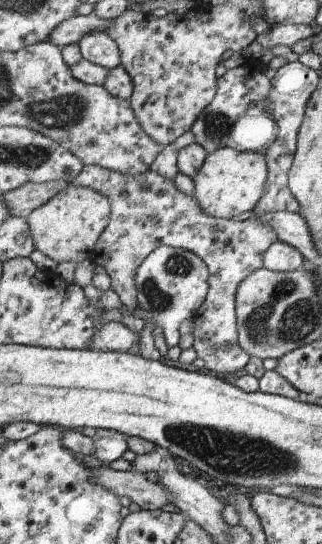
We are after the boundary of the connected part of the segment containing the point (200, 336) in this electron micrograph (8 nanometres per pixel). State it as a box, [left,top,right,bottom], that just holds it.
[72,165,278,372]

